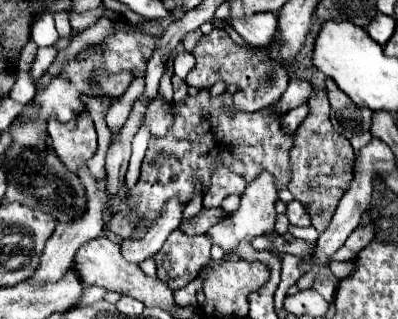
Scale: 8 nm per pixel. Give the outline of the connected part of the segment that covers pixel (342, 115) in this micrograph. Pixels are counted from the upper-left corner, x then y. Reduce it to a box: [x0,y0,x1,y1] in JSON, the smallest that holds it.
[326,78,372,140]

